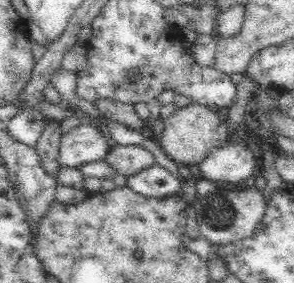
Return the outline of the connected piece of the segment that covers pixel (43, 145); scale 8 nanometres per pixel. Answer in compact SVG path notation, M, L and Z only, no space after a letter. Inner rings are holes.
M45 120L44 124L43 133L33 148L35 148L35 151L37 151L39 155L42 169L45 170L47 174L57 179L59 166L61 166L58 158L62 130L55 121Z

